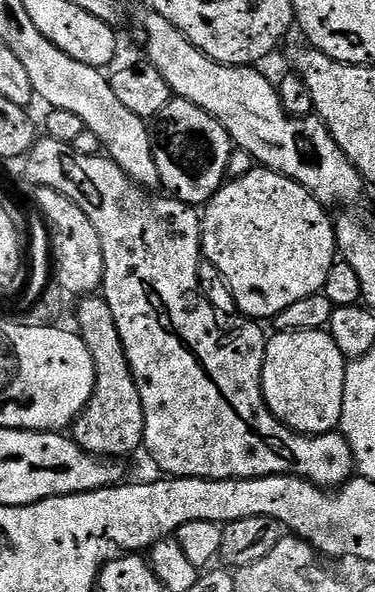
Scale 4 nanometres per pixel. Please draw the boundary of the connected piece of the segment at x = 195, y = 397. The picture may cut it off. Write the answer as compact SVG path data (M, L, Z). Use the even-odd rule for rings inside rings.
M45 137L39 138L34 147L28 152L24 159L26 164L26 175L34 182L35 188L47 187L48 189L56 189L56 193L64 193L64 197L68 197L68 201L76 201L76 205L80 205L80 209L84 209L84 214L88 217L88 221L92 221L93 227L96 228L96 233L100 233L100 249L102 250L102 256L104 257L104 277L102 278L102 285L100 288L101 294L104 296L108 309L112 309L112 317L116 321L116 329L120 333L120 341L124 345L124 353L128 357L128 365L130 366L130 372L134 378L134 384L136 389L140 393L140 401L142 402L142 408L144 409L144 437L142 442L144 444L144 451L154 458L154 463L159 467L159 472L165 473L170 477L177 477L180 479L263 479L266 475L278 475L278 455L286 455L286 459L302 459L302 455L306 455L306 459L310 459L310 443L314 443L314 455L334 455L334 459L330 459L330 463L322 463L322 467L326 467L326 471L322 471L322 488L334 489L339 485L346 482L351 478L352 472L346 468L346 455L350 451L350 446L346 438L340 433L331 433L329 435L299 435L298 432L293 431L290 427L285 427L284 424L278 420L273 413L271 413L269 407L266 405L266 398L262 396L262 366L264 365L264 353L266 352L266 340L268 338L267 332L262 332L257 322L252 319L243 317L241 314L233 313L234 315L225 315L222 311L217 311L204 296L198 292L198 262L203 262L204 256L202 253L202 221L199 212L195 210L191 204L181 203L179 199L173 197L165 197L161 199L160 196L154 195L158 193L151 193L149 190L143 189L136 183L131 183L130 178L125 175L118 164L113 159L107 157L105 154L99 153L92 156L84 156L81 153L73 151L71 144L61 143L55 139L47 139ZM278 443L294 443L294 455L290 455L290 451L278 451Z

